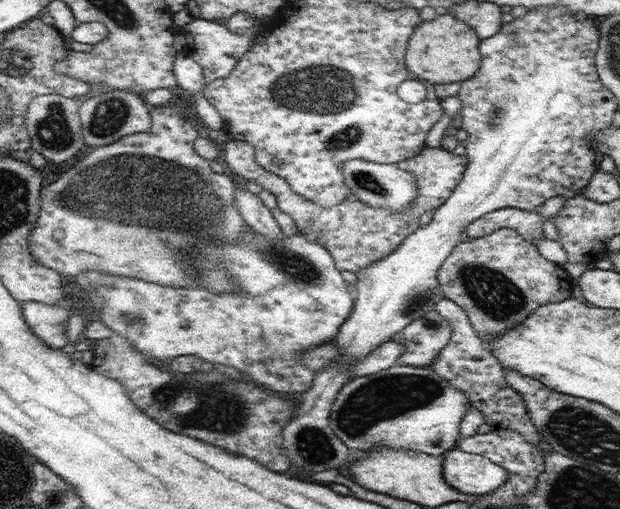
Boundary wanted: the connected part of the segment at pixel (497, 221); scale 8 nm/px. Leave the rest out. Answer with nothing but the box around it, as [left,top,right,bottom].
[465,195,564,243]

